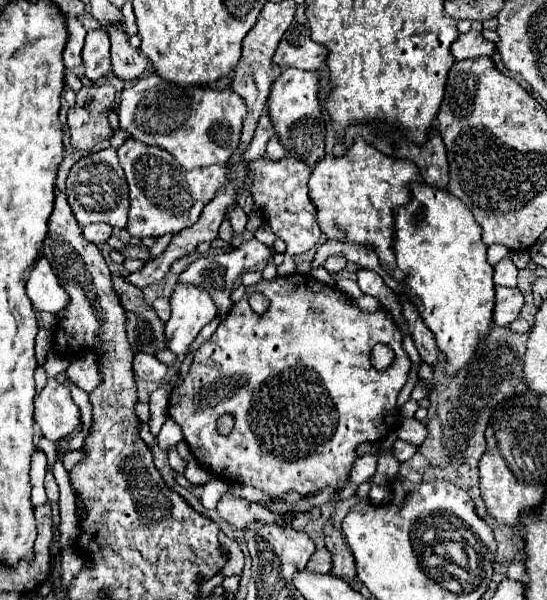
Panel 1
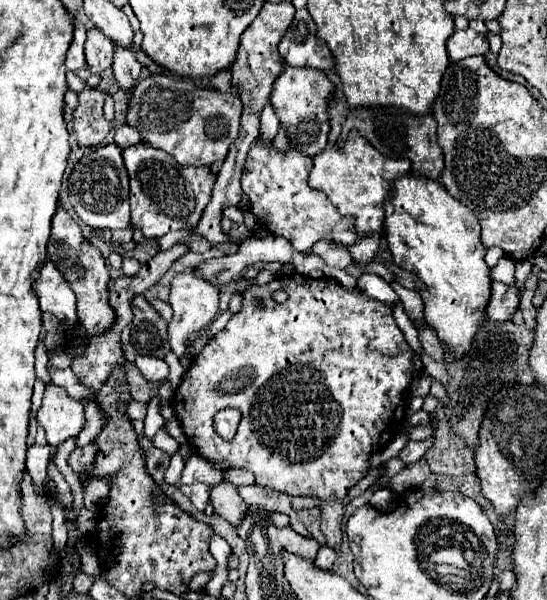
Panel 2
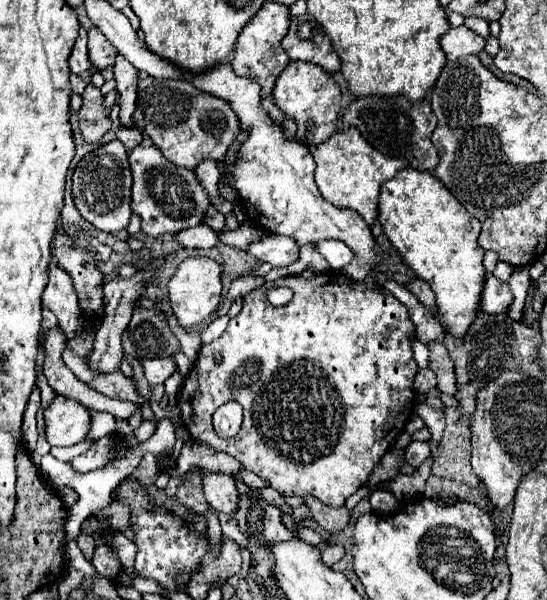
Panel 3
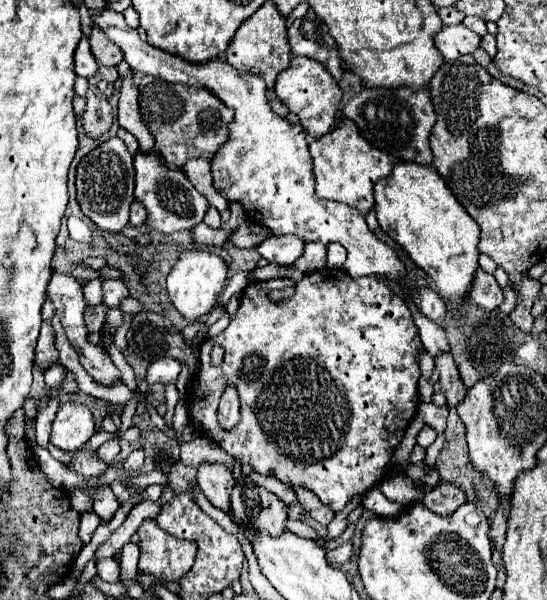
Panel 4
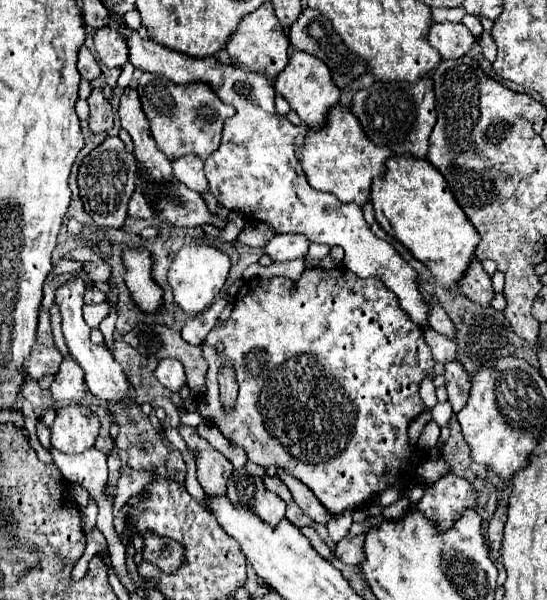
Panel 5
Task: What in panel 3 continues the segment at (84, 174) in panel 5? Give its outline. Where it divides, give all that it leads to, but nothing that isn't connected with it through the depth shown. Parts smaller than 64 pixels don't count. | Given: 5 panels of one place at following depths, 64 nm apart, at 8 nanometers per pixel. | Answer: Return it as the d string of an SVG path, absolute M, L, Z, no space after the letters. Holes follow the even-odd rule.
M112 140L86 154L72 174L72 198L78 212L84 220L88 220L102 232L118 232L128 228L132 216L130 188L132 174L128 166L128 152L120 140Z

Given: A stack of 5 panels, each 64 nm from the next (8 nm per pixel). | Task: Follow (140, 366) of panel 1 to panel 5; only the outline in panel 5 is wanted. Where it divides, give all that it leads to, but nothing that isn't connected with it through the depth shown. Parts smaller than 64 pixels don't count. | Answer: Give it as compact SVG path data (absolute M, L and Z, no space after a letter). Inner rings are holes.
M164 358L158 362L156 370L154 370L156 380L160 380L168 390L178 392L182 384L186 384L186 376L184 376L184 366L174 360L174 358Z

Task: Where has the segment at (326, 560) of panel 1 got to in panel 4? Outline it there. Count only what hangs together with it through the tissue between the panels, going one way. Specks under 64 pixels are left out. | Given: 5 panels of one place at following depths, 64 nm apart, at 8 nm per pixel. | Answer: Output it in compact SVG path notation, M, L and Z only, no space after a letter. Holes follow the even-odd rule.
M342 544L342 546L326 552L326 560L328 560L332 566L340 566L340 564L346 562L350 556L352 556L352 544Z

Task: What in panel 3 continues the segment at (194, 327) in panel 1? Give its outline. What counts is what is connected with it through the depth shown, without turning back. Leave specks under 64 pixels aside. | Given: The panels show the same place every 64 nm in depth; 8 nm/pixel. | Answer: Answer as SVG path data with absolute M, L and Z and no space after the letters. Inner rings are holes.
M196 256L196 258L184 260L178 266L176 274L168 282L168 290L170 290L170 306L182 328L194 328L194 326L202 324L218 310L220 292L222 292L220 276L222 276L222 266L210 258ZM181 351L174 355L174 359L178 369L180 370L182 378L185 378L185 376L187 376L192 371L194 366L193 362L190 361Z

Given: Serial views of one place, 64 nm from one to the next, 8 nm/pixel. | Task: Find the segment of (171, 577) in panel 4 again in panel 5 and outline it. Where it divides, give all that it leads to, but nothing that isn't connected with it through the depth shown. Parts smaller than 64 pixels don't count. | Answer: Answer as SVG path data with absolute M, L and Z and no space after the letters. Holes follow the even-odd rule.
M146 532L144 536L142 558L154 564L164 574L174 574L184 564L184 546L154 532Z

